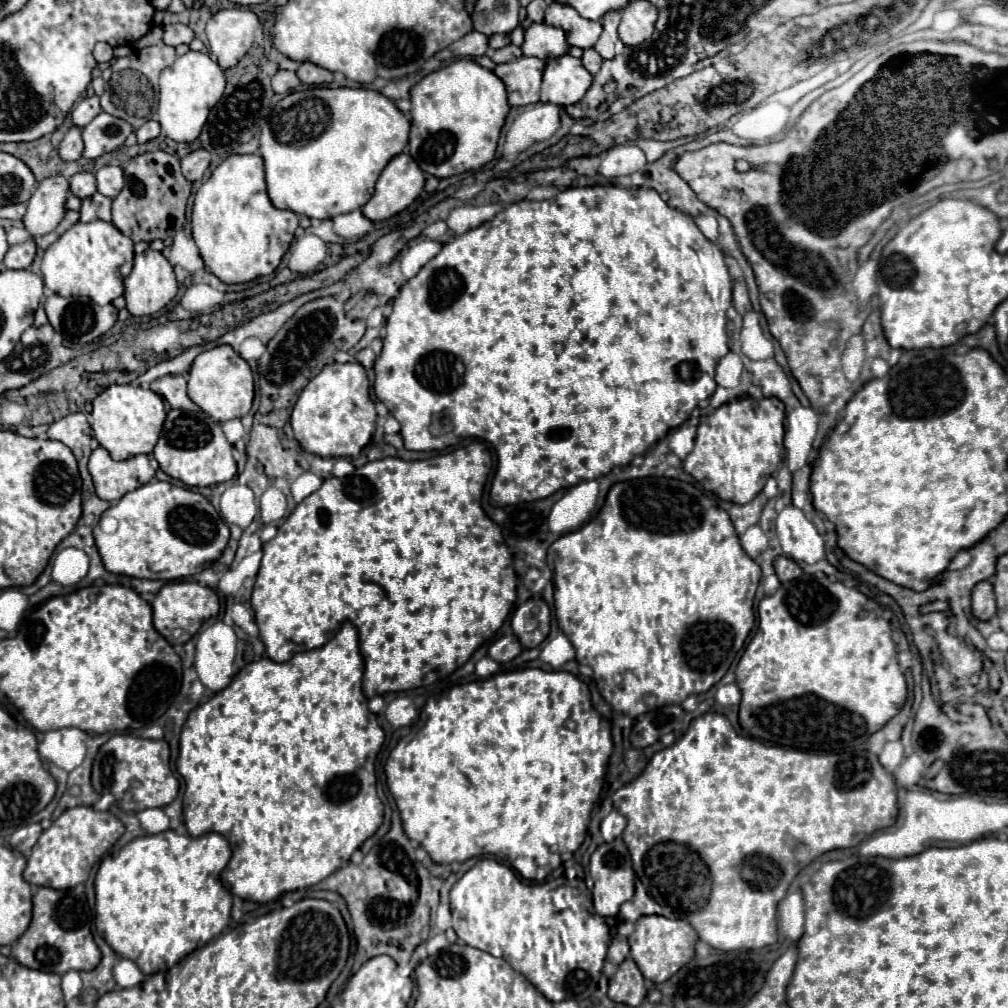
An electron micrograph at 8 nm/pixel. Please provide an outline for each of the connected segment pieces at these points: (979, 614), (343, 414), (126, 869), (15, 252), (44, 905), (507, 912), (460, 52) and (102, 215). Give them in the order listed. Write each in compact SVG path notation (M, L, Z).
M980 582L972 592L972 614L978 620L992 620L996 614L996 600L990 582Z
M358 362L326 364L306 388L300 392L294 404L290 426L300 446L316 456L330 458L354 458L370 442L376 424L374 402L370 400L370 384L366 370Z
M166 830L160 834L134 838L116 854L108 854L96 872L96 932L116 954L132 960L144 974L166 972L188 952L202 948L228 926L232 894L222 886L220 872L228 864L230 856L232 850L228 840L214 832L192 838Z
M28 238L26 242L16 244L8 250L8 254L4 258L4 266L14 268L14 270L28 270L34 256L36 256L36 242L34 242L34 238Z
M84 886L72 890L38 888L32 896L32 922L28 930L12 946L12 958L32 970L66 974L68 970L94 970L100 964L100 950L90 932L90 908L86 904Z
M484 857L452 886L450 906L452 928L464 944L510 962L512 968L524 974L550 1002L562 1002L568 998L584 1000L594 994L612 934L608 922L594 912L592 894L590 890L586 892L586 886L572 886L564 876L525 884L516 878L510 866L504 866L492 857Z
M476 30L468 32L466 36L462 36L460 40L456 40L454 44L448 46L448 52L450 52L450 58L464 58L464 56L470 56L470 58L476 58L476 56L484 56L488 50L488 36L486 34L480 34Z
M96 192L90 198L84 198L82 200L80 220L82 222L92 222L92 220L110 222L110 206L112 206L112 200L108 196Z

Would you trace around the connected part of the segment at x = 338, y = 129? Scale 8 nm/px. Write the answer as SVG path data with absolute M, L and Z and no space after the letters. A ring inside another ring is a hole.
M314 86L292 92L270 112L260 134L260 154L266 166L268 196L276 208L286 208L308 218L336 218L338 214L362 208L374 192L384 166L408 144L410 120L396 104L376 90Z

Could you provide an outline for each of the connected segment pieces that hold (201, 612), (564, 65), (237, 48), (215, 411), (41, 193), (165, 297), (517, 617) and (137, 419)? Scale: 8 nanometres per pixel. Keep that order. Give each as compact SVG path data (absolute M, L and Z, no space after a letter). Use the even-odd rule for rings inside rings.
M168 582L152 602L152 622L170 644L184 644L200 630L202 622L218 616L218 610L218 596L208 586L200 586L196 582Z
M562 56L546 62L542 78L542 102L570 106L584 98L592 86L592 74L574 56Z
M246 8L220 10L206 24L210 52L226 70L236 66L256 42L258 18Z
M216 346L196 356L188 372L188 396L200 406L212 420L228 422L232 418L242 418L252 408L254 398L254 376L246 360L242 360L230 346Z
M50 176L50 178L46 178L46 180L42 180L38 184L38 188L32 194L32 198L28 200L28 212L24 216L26 230L34 238L52 232L62 222L62 218L66 214L66 198L68 198L68 194L70 194L70 180L64 178L64 176Z
M148 248L142 254L136 254L134 258L134 270L132 274L124 280L124 298L126 298L126 308L132 316L146 316L154 314L160 308L164 308L176 294L178 294L178 282L174 276L172 264L162 256L162 252Z
M530 598L512 614L512 630L522 648L536 648L550 630L550 610L542 598Z
M114 384L98 394L92 410L92 430L94 438L102 448L110 452L114 460L126 460L136 454L150 454L156 446L156 440L162 432L162 424L166 418L164 400L150 388L132 386L132 384Z

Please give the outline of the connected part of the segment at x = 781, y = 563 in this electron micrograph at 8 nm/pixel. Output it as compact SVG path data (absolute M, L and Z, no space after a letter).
M778 556L778 558L774 560L774 570L776 570L776 574L778 574L778 578L780 578L782 582L794 580L794 578L798 578L798 576L802 574L800 566L798 566L792 558L786 558L786 556Z

